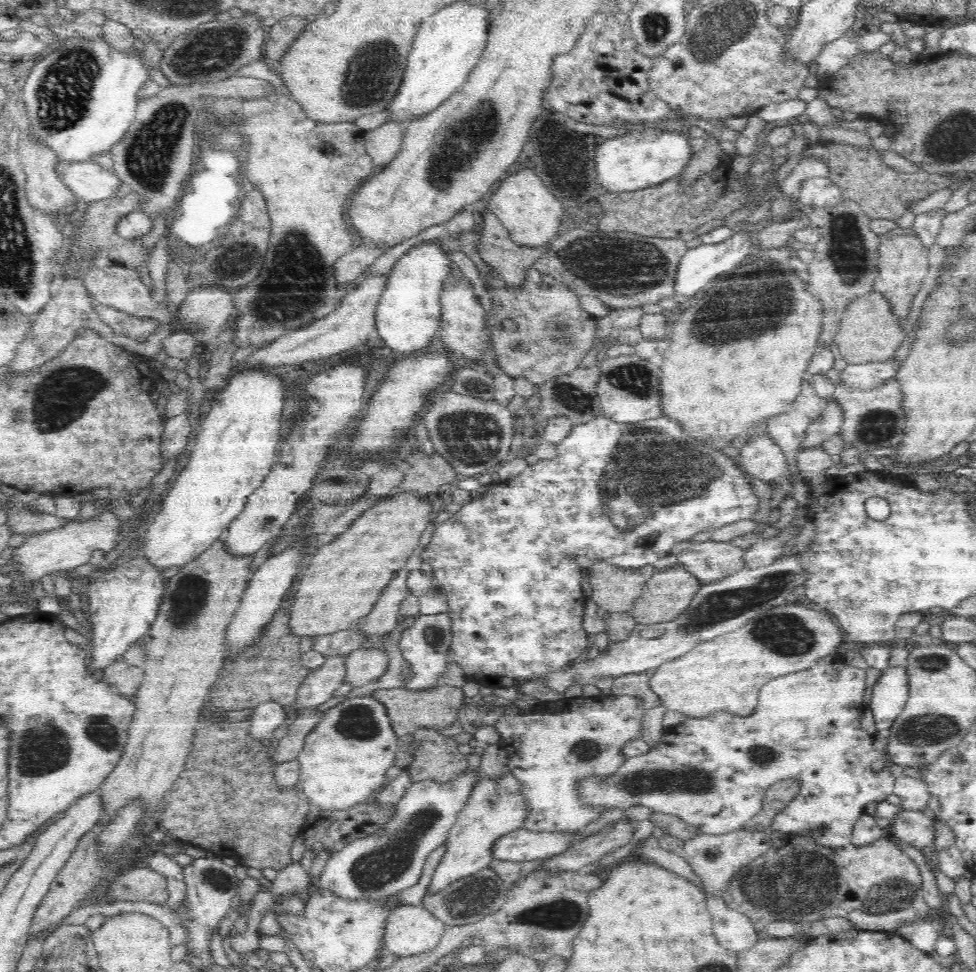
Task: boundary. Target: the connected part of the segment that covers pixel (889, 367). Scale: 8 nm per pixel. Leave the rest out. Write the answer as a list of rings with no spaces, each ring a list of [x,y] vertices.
[[[897,358],[887,362],[848,365],[840,371],[840,382],[846,388],[872,390],[882,386],[881,384],[887,380],[895,378],[899,368]]]

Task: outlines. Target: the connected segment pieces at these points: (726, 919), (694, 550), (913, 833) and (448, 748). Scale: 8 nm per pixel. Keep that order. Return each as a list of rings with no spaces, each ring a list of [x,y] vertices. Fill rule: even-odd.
[[[704,892],[708,910],[712,914],[714,936],[727,950],[740,951],[750,949],[758,942],[758,932],[754,923],[745,915],[728,908],[724,899]]]
[[[711,538],[694,543],[676,554],[678,563],[683,564],[702,584],[722,580],[745,566],[744,550],[729,541],[716,542]]]
[[[902,810],[892,819],[891,838],[922,850],[934,842],[935,822],[922,811]]]
[[[418,728],[412,740],[416,748],[410,749],[414,760],[408,773],[413,783],[426,779],[448,782],[468,767],[467,757],[460,753],[454,737],[444,737],[434,728]]]

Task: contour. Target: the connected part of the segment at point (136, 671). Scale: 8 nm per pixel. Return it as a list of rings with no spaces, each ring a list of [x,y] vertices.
[[[119,658],[104,668],[100,678],[114,685],[120,694],[132,698],[144,680],[145,672],[142,666],[127,663]]]

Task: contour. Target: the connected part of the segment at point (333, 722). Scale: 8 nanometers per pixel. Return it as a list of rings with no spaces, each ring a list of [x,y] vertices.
[[[354,697],[326,710],[323,719],[306,735],[297,756],[300,785],[315,808],[346,810],[373,799],[387,783],[385,776],[394,764],[403,740],[396,736],[388,711],[376,697]]]

